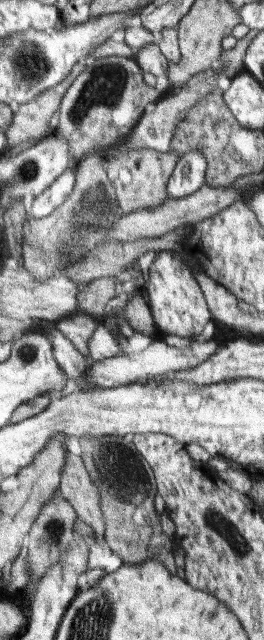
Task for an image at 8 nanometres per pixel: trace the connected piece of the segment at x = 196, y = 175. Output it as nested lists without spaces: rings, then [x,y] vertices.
[[[198,149],[185,152],[174,167],[167,186],[167,198],[175,199],[194,194],[206,182],[206,155]]]

